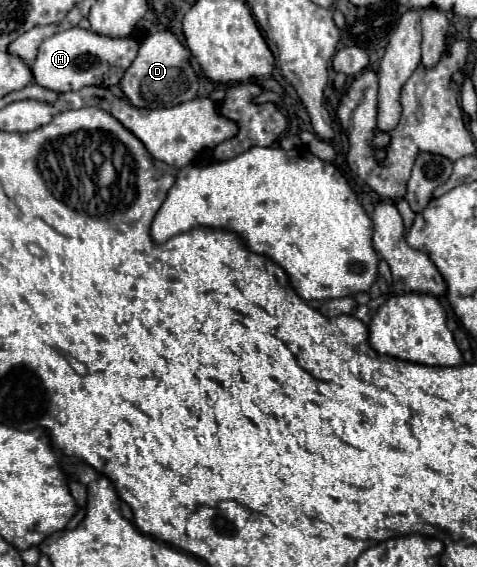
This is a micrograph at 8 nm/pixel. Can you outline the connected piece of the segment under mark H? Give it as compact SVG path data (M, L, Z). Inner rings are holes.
M83 28L57 32L51 38L43 40L43 44L39 46L39 54L31 66L33 80L35 84L53 92L71 92L81 90L83 86L113 86L119 82L119 74L123 76L123 72L133 62L137 48L139 42L135 38L103 38Z

